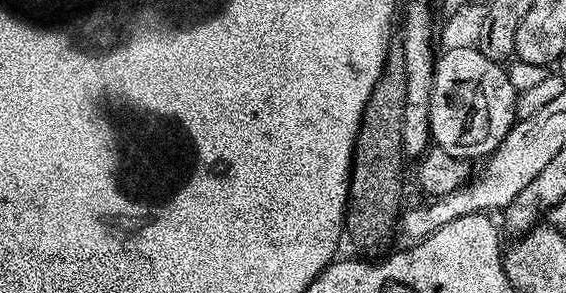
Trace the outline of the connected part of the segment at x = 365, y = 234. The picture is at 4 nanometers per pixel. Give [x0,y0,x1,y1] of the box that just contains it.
[345,43,405,249]

